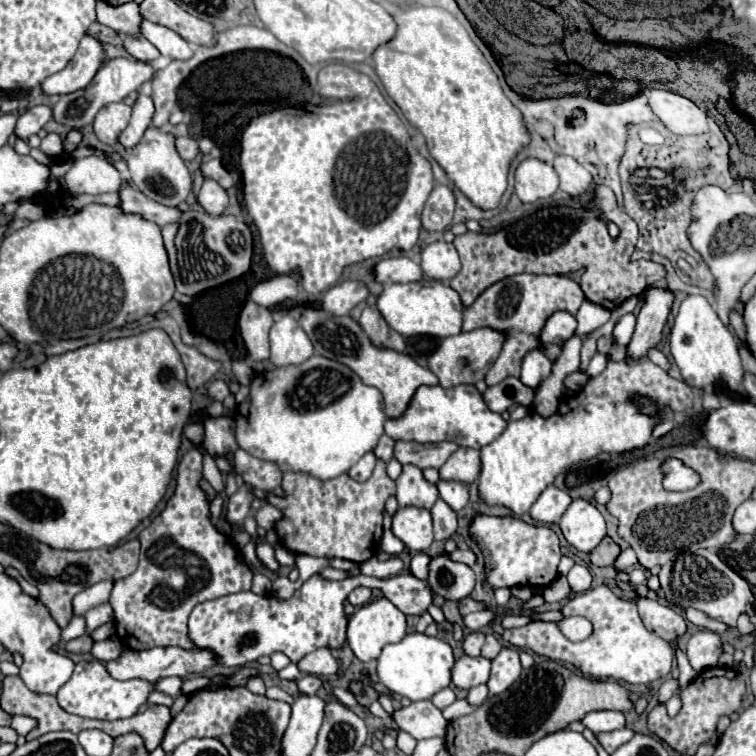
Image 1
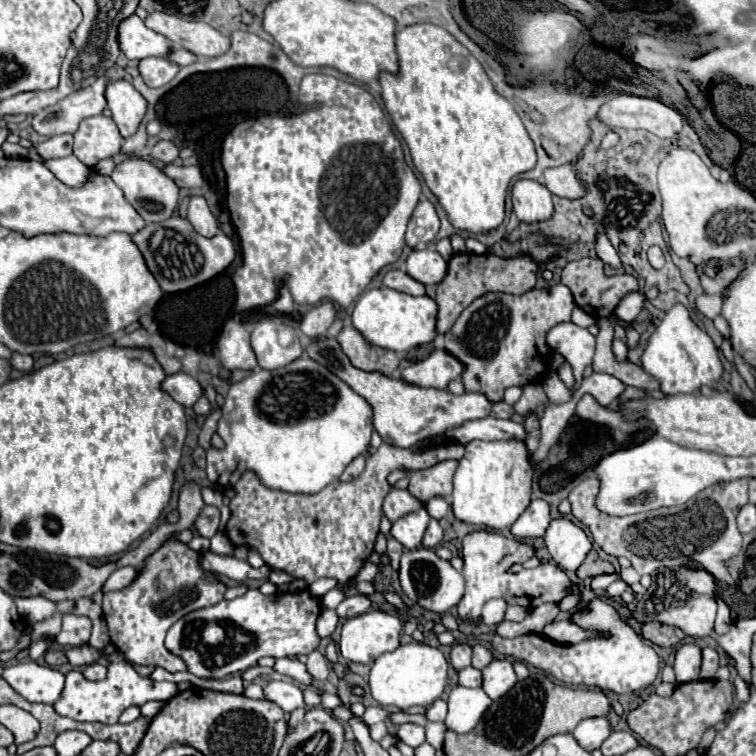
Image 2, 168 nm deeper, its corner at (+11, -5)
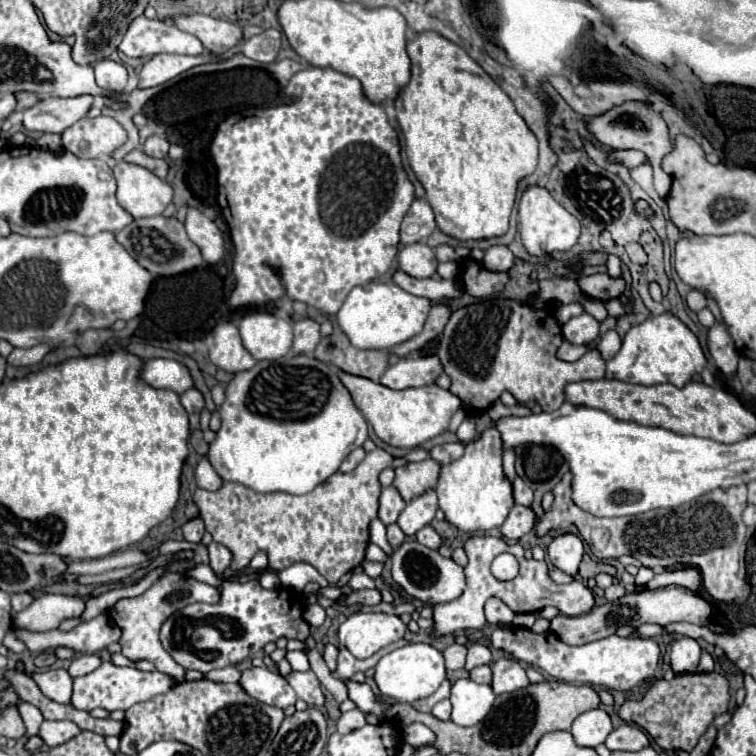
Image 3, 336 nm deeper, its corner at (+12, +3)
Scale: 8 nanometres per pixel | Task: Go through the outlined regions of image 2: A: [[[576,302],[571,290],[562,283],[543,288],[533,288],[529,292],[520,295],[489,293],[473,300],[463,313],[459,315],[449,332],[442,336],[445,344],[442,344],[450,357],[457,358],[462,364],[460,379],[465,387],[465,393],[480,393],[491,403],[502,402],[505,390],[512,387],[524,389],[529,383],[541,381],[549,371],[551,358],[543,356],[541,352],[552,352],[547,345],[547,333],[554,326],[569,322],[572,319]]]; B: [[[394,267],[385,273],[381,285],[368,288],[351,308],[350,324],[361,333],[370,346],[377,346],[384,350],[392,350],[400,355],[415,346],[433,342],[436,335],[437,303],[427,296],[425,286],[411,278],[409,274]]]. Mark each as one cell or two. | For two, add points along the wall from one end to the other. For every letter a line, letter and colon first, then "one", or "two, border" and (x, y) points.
A: one
B: two, border (379, 285), (397, 289), (413, 296), (425, 295)

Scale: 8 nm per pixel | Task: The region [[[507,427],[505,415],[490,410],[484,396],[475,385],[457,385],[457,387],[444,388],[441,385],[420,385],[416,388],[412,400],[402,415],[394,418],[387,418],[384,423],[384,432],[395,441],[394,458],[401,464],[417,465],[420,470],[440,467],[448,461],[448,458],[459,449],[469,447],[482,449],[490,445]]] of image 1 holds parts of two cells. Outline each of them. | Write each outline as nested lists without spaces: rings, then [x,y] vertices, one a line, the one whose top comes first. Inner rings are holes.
[[[420,385],[402,415],[387,418],[384,432],[395,442],[416,441],[416,443],[439,443],[453,441],[459,447],[482,449],[490,445],[507,427],[505,415],[490,410],[484,396],[475,385],[457,385],[444,388],[441,385]]]
[[[416,441],[395,442],[394,458],[401,464],[417,465],[420,470],[440,467],[459,449],[453,441],[420,444]]]

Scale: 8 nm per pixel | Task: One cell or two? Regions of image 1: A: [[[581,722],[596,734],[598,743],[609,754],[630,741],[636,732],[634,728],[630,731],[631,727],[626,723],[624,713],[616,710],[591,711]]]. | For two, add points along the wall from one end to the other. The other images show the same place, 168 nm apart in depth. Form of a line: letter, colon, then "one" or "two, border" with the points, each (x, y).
A: two, border (628, 726), (612, 730), (596, 734)

